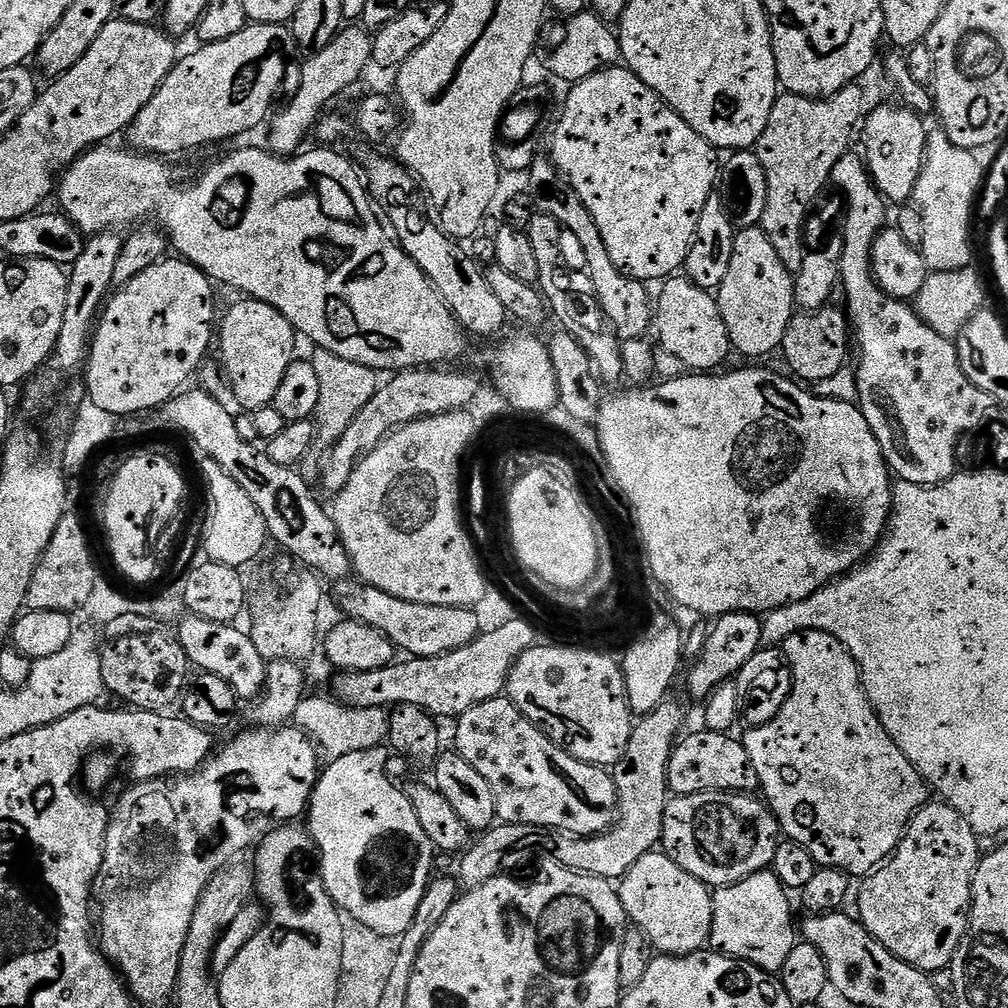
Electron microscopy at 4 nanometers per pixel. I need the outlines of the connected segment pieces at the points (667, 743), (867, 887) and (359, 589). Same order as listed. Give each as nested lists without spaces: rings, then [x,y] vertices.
[[[675,698],[663,700],[654,711],[633,723],[626,754],[622,754],[610,772],[616,784],[618,815],[615,824],[607,832],[600,832],[596,836],[574,836],[529,824],[497,823],[487,832],[477,835],[459,857],[456,868],[459,885],[471,890],[496,876],[515,873],[515,868],[522,867],[528,856],[535,852],[545,852],[551,863],[575,872],[597,876],[609,882],[619,881],[630,870],[630,866],[638,862],[638,858],[653,851],[663,841],[664,811],[670,799],[668,767],[672,749],[685,731],[683,728],[684,708]]]
[[[929,802],[916,811],[915,816],[912,817],[908,828],[904,831],[904,837],[900,839],[900,844],[896,851],[876,869],[875,872],[863,877],[860,888],[860,893],[855,893],[854,904],[856,900],[856,908],[858,919],[867,932],[874,937],[882,946],[886,946],[886,950],[890,950],[890,954],[897,956],[902,962],[906,962],[910,966],[914,966],[918,970],[927,972],[929,974],[942,971],[942,969],[949,967],[954,958],[954,954],[958,950],[958,946],[962,942],[962,938],[968,929],[968,915],[972,909],[972,875],[976,873],[976,867],[980,865],[982,859],[982,851],[980,852],[981,841],[978,839],[976,832],[966,822],[966,818],[962,818],[962,814],[958,814],[958,810],[954,810],[949,804],[943,802]]]
[[[349,578],[335,585],[336,600],[345,617],[357,620],[366,626],[374,626],[374,630],[382,630],[386,638],[395,644],[401,653],[415,658],[434,658],[447,652],[458,650],[470,642],[474,642],[482,631],[477,614],[470,608],[458,606],[422,606],[413,600],[394,598],[394,594],[386,594],[386,590],[378,590],[374,586],[357,582]]]

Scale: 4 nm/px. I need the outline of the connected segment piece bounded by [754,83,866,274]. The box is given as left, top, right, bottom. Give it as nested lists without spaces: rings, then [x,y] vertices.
[[[859,83],[848,84],[838,90],[838,94],[828,96],[824,100],[811,100],[805,96],[791,94],[777,95],[774,110],[770,110],[770,118],[766,122],[766,130],[762,130],[762,138],[758,138],[756,143],[756,157],[762,162],[762,170],[766,170],[766,214],[762,214],[759,227],[764,229],[766,238],[770,238],[770,243],[778,253],[778,258],[782,258],[782,266],[786,266],[790,273],[795,274],[802,270],[806,255],[805,224],[814,205],[821,199],[820,191],[826,186],[829,187],[834,166],[841,158],[849,155],[851,148],[848,147],[852,144],[852,135],[855,132],[857,135],[866,115],[864,92],[860,87]]]

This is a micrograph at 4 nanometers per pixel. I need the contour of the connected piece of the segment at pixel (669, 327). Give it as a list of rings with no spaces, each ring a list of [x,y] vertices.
[[[673,274],[667,277],[659,288],[660,297],[657,295],[654,300],[654,332],[660,335],[659,347],[663,351],[674,354],[674,358],[684,363],[685,369],[695,370],[700,374],[708,374],[719,369],[716,367],[727,358],[728,352],[733,351],[733,347],[730,334],[726,330],[726,322],[722,322],[717,297],[707,288],[694,286],[694,282],[690,282],[683,274]]]

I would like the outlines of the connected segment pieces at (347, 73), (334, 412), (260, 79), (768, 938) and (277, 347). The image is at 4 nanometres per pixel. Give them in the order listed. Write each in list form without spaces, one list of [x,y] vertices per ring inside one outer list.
[[[345,27],[332,39],[330,46],[326,46],[326,50],[313,52],[305,60],[308,61],[305,62],[304,69],[300,72],[299,84],[286,110],[278,116],[273,115],[270,120],[270,125],[272,124],[272,129],[268,132],[268,140],[272,143],[270,148],[273,153],[280,156],[289,156],[297,153],[304,146],[302,144],[306,136],[310,136],[316,124],[319,123],[319,118],[324,110],[322,109],[323,106],[330,103],[340,92],[356,83],[363,72],[370,68],[372,64],[372,36],[363,27]]]
[[[316,348],[313,353],[310,359],[314,371],[318,373],[318,382],[322,382],[314,417],[316,440],[324,443],[324,446],[331,446],[338,438],[342,438],[342,434],[346,434],[346,428],[350,422],[354,422],[358,410],[362,410],[362,406],[374,398],[378,373],[375,368],[367,368],[358,362],[346,362],[346,358],[338,358],[338,354],[328,352],[325,348]]]
[[[250,22],[238,34],[222,42],[200,44],[197,52],[189,56],[181,55],[176,64],[160,83],[160,88],[142,106],[138,118],[126,129],[127,143],[141,154],[155,154],[157,157],[176,156],[179,152],[192,152],[195,148],[204,148],[207,144],[220,144],[223,140],[232,140],[235,136],[244,136],[252,132],[260,123],[269,119],[273,111],[272,103],[284,84],[288,72],[288,59],[297,51],[296,39],[292,37],[291,27],[283,24],[259,24]]]
[[[765,870],[758,874],[750,874],[750,878],[740,880],[737,884],[728,884],[724,888],[717,888],[712,892],[712,939],[711,947],[717,952],[723,952],[725,956],[733,956],[735,960],[745,960],[748,964],[756,964],[763,972],[779,973],[780,967],[786,962],[786,958],[790,958],[790,950],[794,950],[794,946],[798,943],[798,928],[792,925],[792,904],[788,901],[790,896],[789,889],[784,887],[775,872]]]
[[[240,298],[237,304],[229,306],[225,316],[223,313],[218,324],[219,367],[222,372],[224,367],[232,396],[244,407],[241,409],[267,409],[271,405],[287,368],[297,359],[296,340],[298,333],[286,317],[261,300]]]

